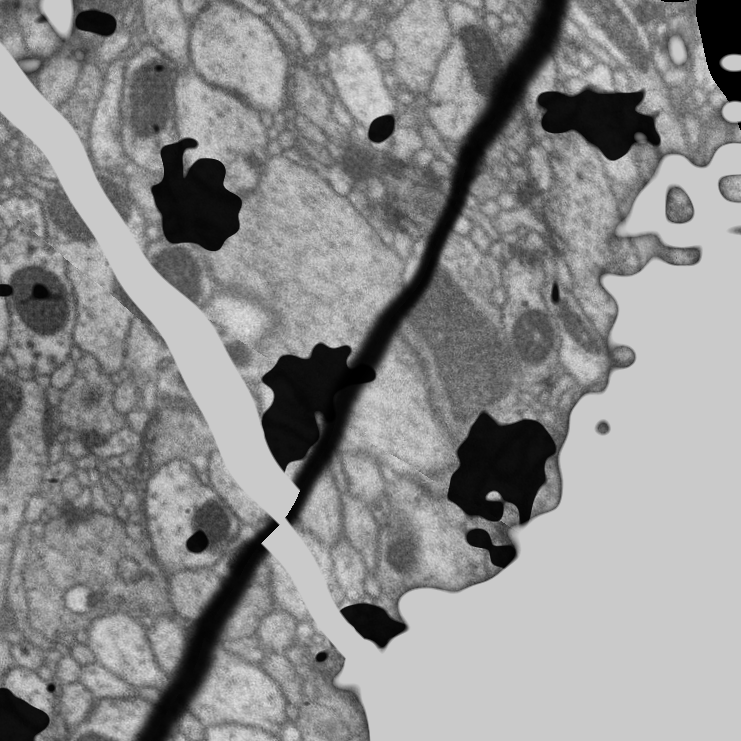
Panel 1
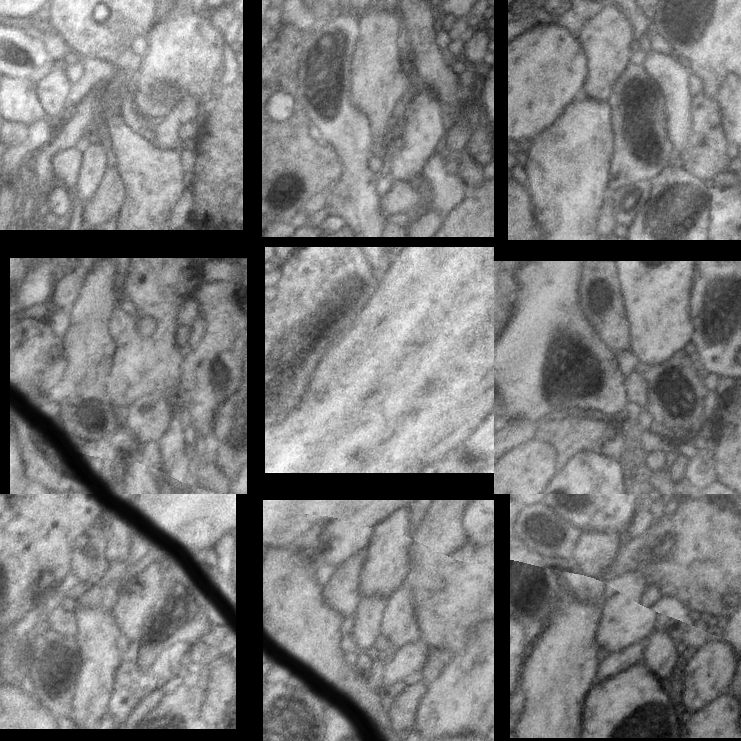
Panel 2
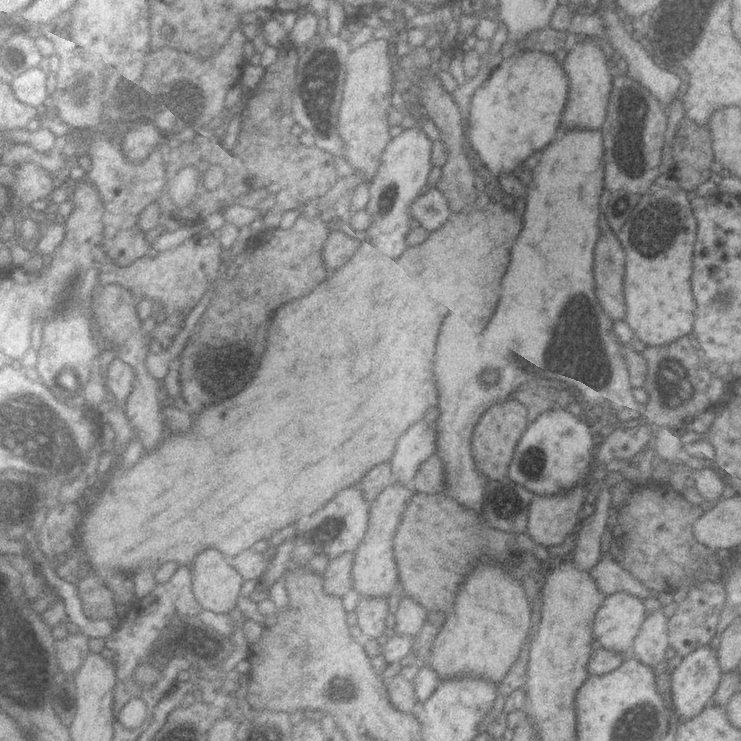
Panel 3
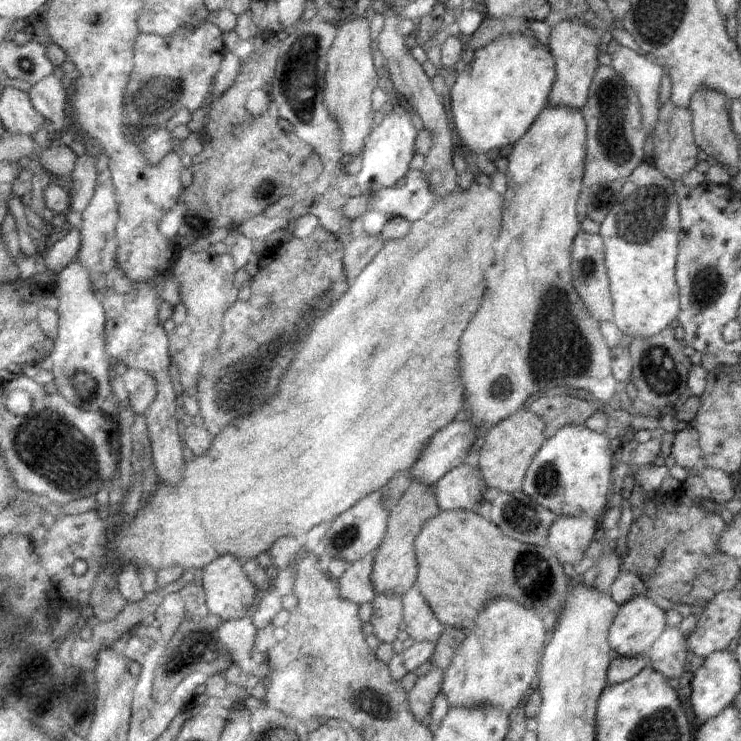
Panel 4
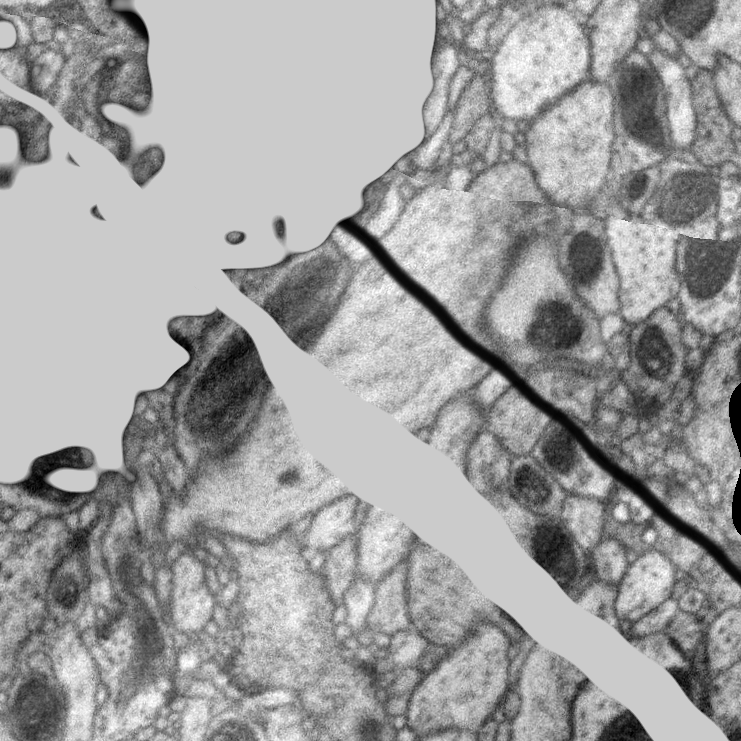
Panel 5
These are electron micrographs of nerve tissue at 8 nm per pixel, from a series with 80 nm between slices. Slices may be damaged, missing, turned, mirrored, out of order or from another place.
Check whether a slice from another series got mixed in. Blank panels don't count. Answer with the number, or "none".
none

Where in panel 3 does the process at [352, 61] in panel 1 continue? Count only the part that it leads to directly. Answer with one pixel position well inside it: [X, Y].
[403, 166]

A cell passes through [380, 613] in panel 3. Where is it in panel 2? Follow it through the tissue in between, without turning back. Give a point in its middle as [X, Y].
[367, 629]

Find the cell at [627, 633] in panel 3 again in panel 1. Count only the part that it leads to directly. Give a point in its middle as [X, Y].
[117, 640]

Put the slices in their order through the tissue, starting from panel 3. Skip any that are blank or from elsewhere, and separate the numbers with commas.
3, 4, 2, 5, 1

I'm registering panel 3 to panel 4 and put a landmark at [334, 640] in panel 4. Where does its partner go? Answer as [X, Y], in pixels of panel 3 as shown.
[318, 630]

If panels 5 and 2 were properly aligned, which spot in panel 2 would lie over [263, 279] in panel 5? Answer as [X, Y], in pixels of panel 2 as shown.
[295, 291]

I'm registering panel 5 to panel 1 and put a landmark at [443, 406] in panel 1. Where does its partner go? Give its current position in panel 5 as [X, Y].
[240, 453]

